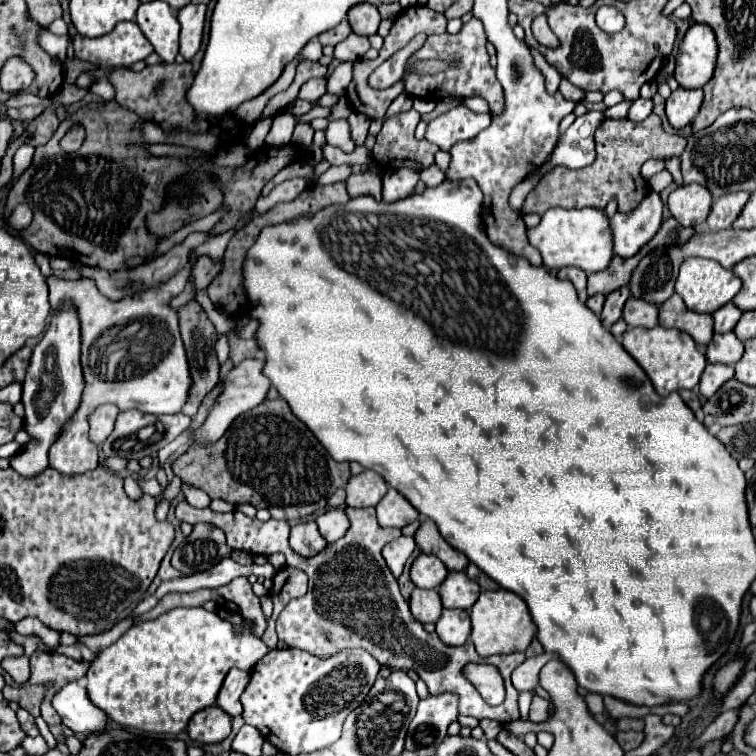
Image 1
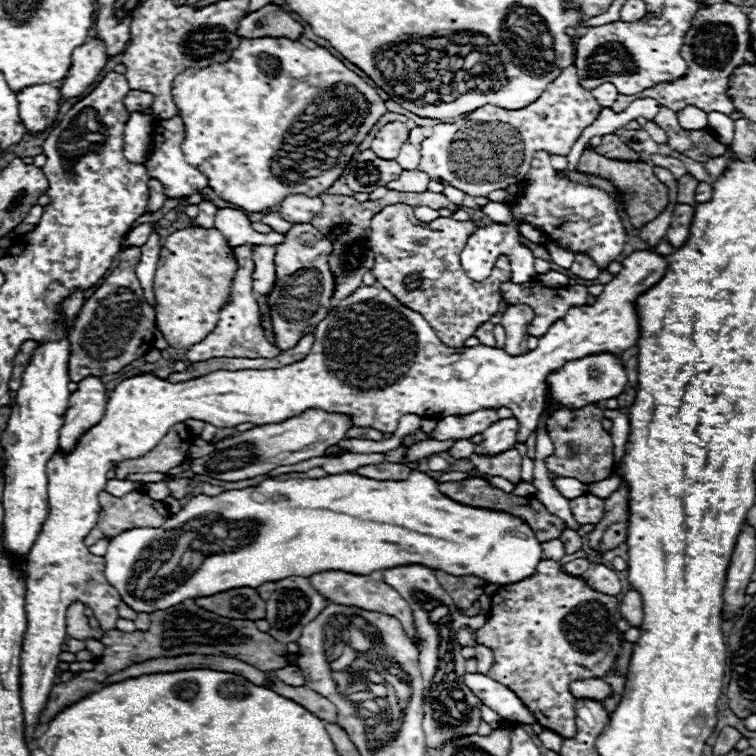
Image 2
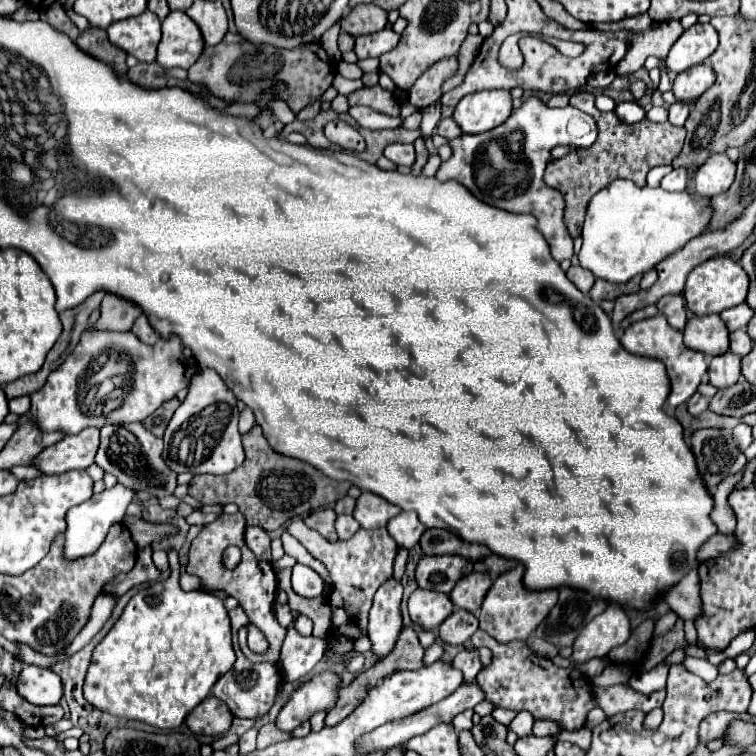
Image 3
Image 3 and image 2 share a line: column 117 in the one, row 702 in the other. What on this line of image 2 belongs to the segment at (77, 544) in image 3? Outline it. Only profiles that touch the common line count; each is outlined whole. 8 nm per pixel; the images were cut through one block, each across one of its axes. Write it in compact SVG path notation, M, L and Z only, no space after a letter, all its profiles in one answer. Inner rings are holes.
M466 674L464 682L498 716L502 716L510 722L536 724L534 714L524 706L524 702L508 686L504 686L500 682L494 682L486 674Z

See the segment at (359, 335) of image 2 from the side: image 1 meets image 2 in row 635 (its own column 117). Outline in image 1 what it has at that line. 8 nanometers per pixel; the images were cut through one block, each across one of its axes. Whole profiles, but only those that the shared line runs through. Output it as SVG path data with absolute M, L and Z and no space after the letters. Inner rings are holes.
M120 22L112 32L100 38L74 34L72 46L76 58L90 62L98 68L132 66L134 62L144 60L154 52L152 44L140 32L136 22Z

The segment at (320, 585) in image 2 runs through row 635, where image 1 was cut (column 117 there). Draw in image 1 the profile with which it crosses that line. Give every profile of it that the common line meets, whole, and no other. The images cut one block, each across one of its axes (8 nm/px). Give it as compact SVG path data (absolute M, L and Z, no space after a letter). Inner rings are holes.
M104 404L98 406L90 416L88 416L88 424L90 424L90 440L94 444L100 444L108 438L108 434L114 428L114 420L120 414L120 410L114 404Z

